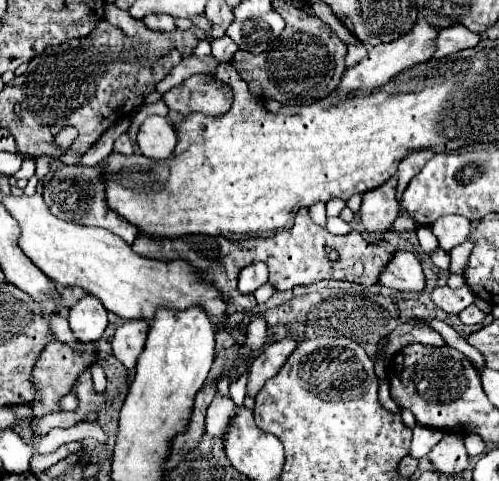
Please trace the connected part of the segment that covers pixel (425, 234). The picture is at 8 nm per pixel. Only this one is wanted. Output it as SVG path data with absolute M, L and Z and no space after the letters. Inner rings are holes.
M421 225L421 227L417 229L417 237L419 237L421 249L423 249L427 255L431 255L431 253L435 253L435 251L439 249L437 239L435 239L435 235L431 233L431 227L429 227L429 225Z

